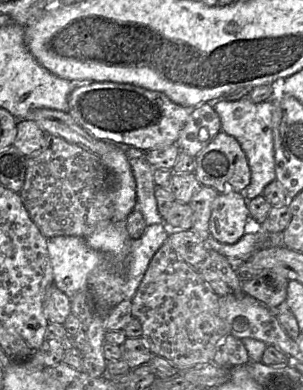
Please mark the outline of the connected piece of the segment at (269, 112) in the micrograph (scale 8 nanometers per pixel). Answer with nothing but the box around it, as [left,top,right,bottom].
[213,97,276,201]

